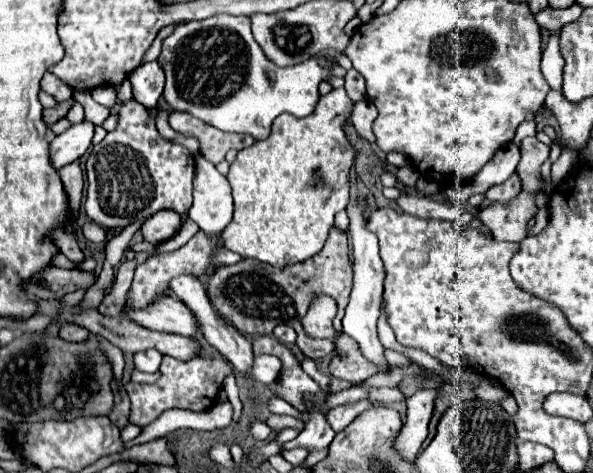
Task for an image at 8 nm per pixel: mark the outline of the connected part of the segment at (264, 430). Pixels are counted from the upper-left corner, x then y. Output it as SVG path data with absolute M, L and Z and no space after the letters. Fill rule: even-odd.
M254 418L254 420L250 422L250 434L252 434L252 438L254 438L254 440L264 442L264 440L268 440L268 438L270 438L272 430L270 430L270 426L268 426L264 420Z

